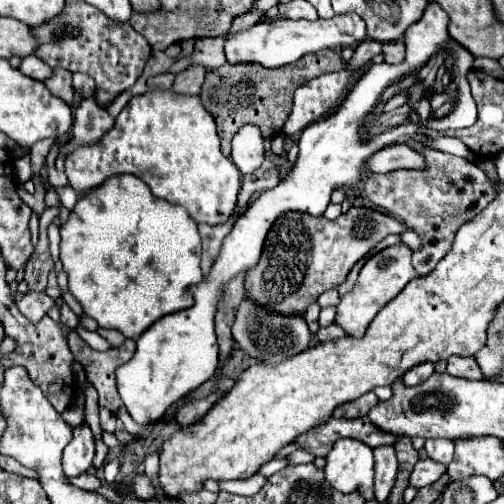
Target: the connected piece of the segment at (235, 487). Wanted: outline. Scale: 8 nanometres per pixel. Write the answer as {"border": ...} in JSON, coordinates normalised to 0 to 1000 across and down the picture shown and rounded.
{"border":[[[502,942],[488,952],[444,954],[435,958],[435,968],[454,968],[456,978],[472,982],[506,982],[528,958],[530,946],[520,942]]]}

